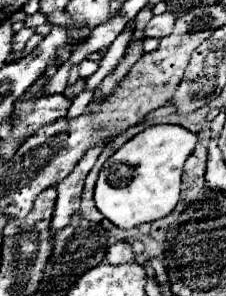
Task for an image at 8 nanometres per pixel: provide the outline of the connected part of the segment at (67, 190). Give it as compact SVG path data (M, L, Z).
M104 140L104 144L98 144L98 148L90 148L84 154L84 160L80 160L80 164L70 172L70 176L66 176L58 186L58 198L56 198L56 206L54 206L54 216L50 222L50 238L56 236L56 232L60 232L64 226L68 226L72 222L72 218L78 216L78 208L80 208L80 196L82 196L82 186L84 180L88 176L88 172L92 170L98 154L102 152L102 148L108 144L108 140Z

